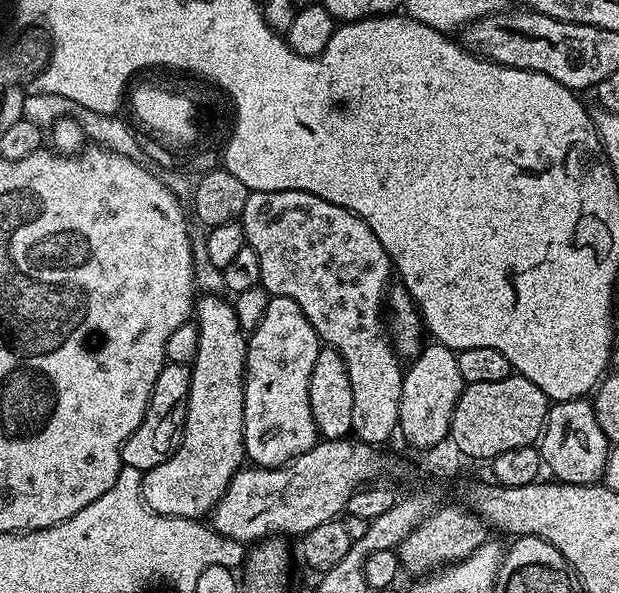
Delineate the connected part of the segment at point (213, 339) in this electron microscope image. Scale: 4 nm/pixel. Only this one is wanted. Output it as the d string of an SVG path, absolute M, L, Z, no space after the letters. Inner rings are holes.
M206 294L196 304L200 346L190 370L188 410L180 446L168 462L142 474L142 499L161 516L197 521L209 517L244 464L244 377L248 336L234 316L233 303L222 298L218 294Z

